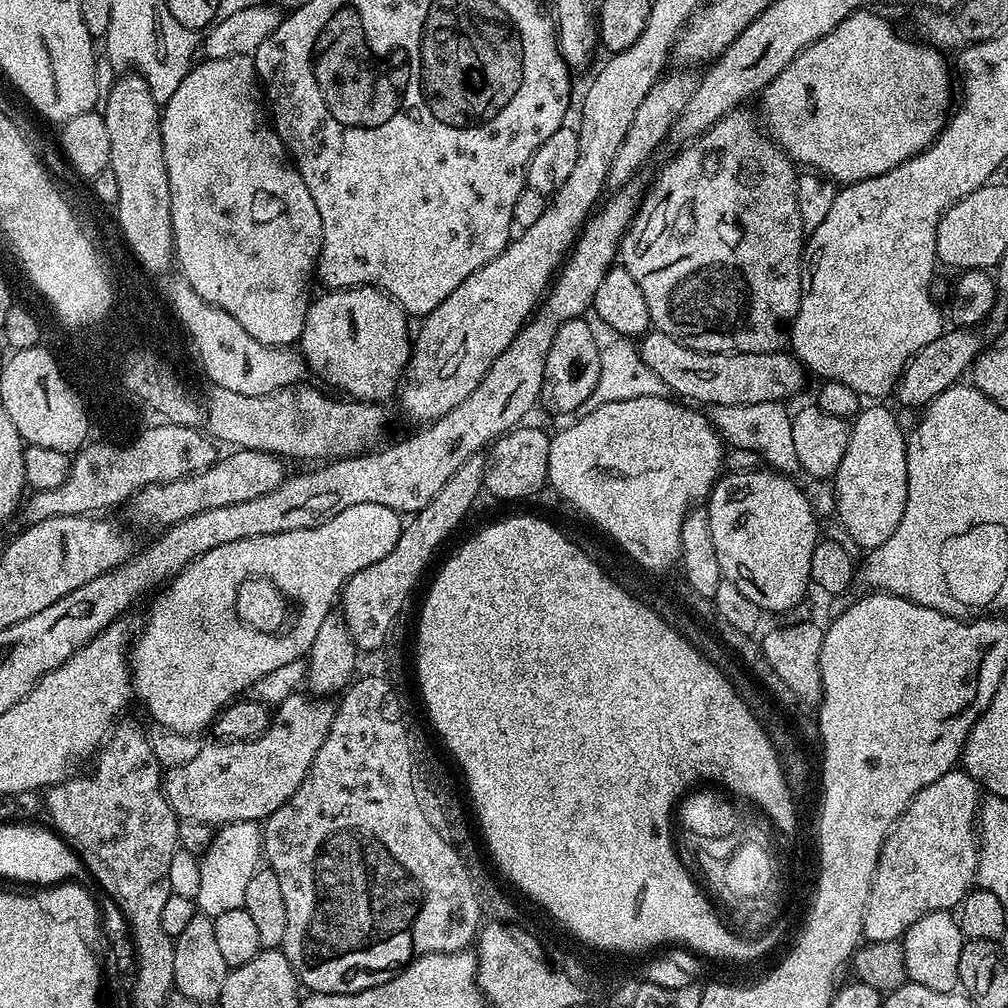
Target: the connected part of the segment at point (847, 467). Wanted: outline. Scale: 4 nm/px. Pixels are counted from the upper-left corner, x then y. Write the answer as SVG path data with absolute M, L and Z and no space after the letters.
M876 402L873 408L868 406L861 407L860 411L856 413L854 419L850 424L850 438L846 446L846 454L842 454L842 462L838 466L834 477L836 483L836 512L840 515L839 523L842 525L843 531L851 538L853 545L858 549L871 550L882 546L882 542L886 542L886 538L890 538L890 534L894 534L894 530L898 530L898 522L902 522L902 514L906 510L906 494L908 493L908 463L906 462L906 454L908 453L908 441L906 439L906 432L900 429L900 424L896 421L896 416L888 408L883 408L883 403Z

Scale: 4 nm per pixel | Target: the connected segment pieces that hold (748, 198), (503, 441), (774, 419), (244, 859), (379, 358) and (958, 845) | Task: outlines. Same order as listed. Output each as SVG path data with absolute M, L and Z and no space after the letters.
M737 110L728 112L714 126L710 126L710 130L706 130L697 140L691 141L679 149L680 152L664 169L660 172L660 177L656 180L656 185L652 189L643 193L640 208L636 211L636 219L633 220L628 228L628 233L624 236L624 241L620 243L620 251L618 253L619 263L626 269L630 270L630 278L634 278L634 282L638 282L638 286L642 289L642 294L646 297L646 310L650 310L650 318L654 325L655 331L670 334L670 338L680 341L687 348L693 348L699 352L778 352L781 351L789 343L790 329L794 318L800 309L800 298L804 295L804 280L802 279L802 257L804 254L804 246L806 243L806 233L804 223L798 214L798 194L796 193L796 181L798 179L798 168L793 161L789 160L788 155L781 150L779 144L772 139L771 135L766 134L763 127L756 125L756 120L750 113L745 110Z
M517 426L504 433L491 445L484 465L484 488L492 496L500 500L524 500L527 496L535 497L538 491L548 484L548 463L550 462L550 436L540 428L524 428Z
M774 400L738 406L714 404L710 408L710 419L725 445L758 454L765 465L781 474L796 474L801 471L801 466L798 462L798 450L794 448L792 416L784 408L787 407L783 403Z
M251 820L223 825L213 835L212 843L199 860L200 885L194 891L197 909L205 916L214 918L218 914L226 914L226 910L243 908L246 886L262 864L261 825Z
M371 286L328 290L323 294L309 303L298 341L305 365L326 383L341 388L345 397L367 402L383 402L391 396L393 399L401 387L410 355L410 328L408 332L404 309L391 296Z
M953 770L942 774L938 782L930 782L913 800L899 820L891 825L880 851L880 861L872 879L868 905L864 911L865 941L900 940L918 918L931 912L959 909L966 893L971 892L978 863L978 836L974 825L978 820L978 805L982 800L982 788L967 772Z

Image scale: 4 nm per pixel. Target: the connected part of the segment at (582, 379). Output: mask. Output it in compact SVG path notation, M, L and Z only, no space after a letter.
M587 319L571 320L566 322L554 334L554 342L550 345L550 354L546 354L546 370L542 378L542 390L539 403L544 404L548 412L557 412L558 415L575 414L578 406L590 398L594 386L598 386L598 370L600 369L601 341L596 341L592 328Z

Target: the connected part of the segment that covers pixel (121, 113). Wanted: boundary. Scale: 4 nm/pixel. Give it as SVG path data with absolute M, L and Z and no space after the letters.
M140 75L121 76L124 77L109 92L107 89L102 100L102 115L106 122L106 130L110 133L110 166L114 170L114 178L118 178L118 202L114 205L114 212L117 222L120 223L119 235L131 241L136 252L139 252L140 259L144 260L149 268L162 268L167 259L168 243L172 241L170 182L160 133L162 108L154 102L150 86Z

